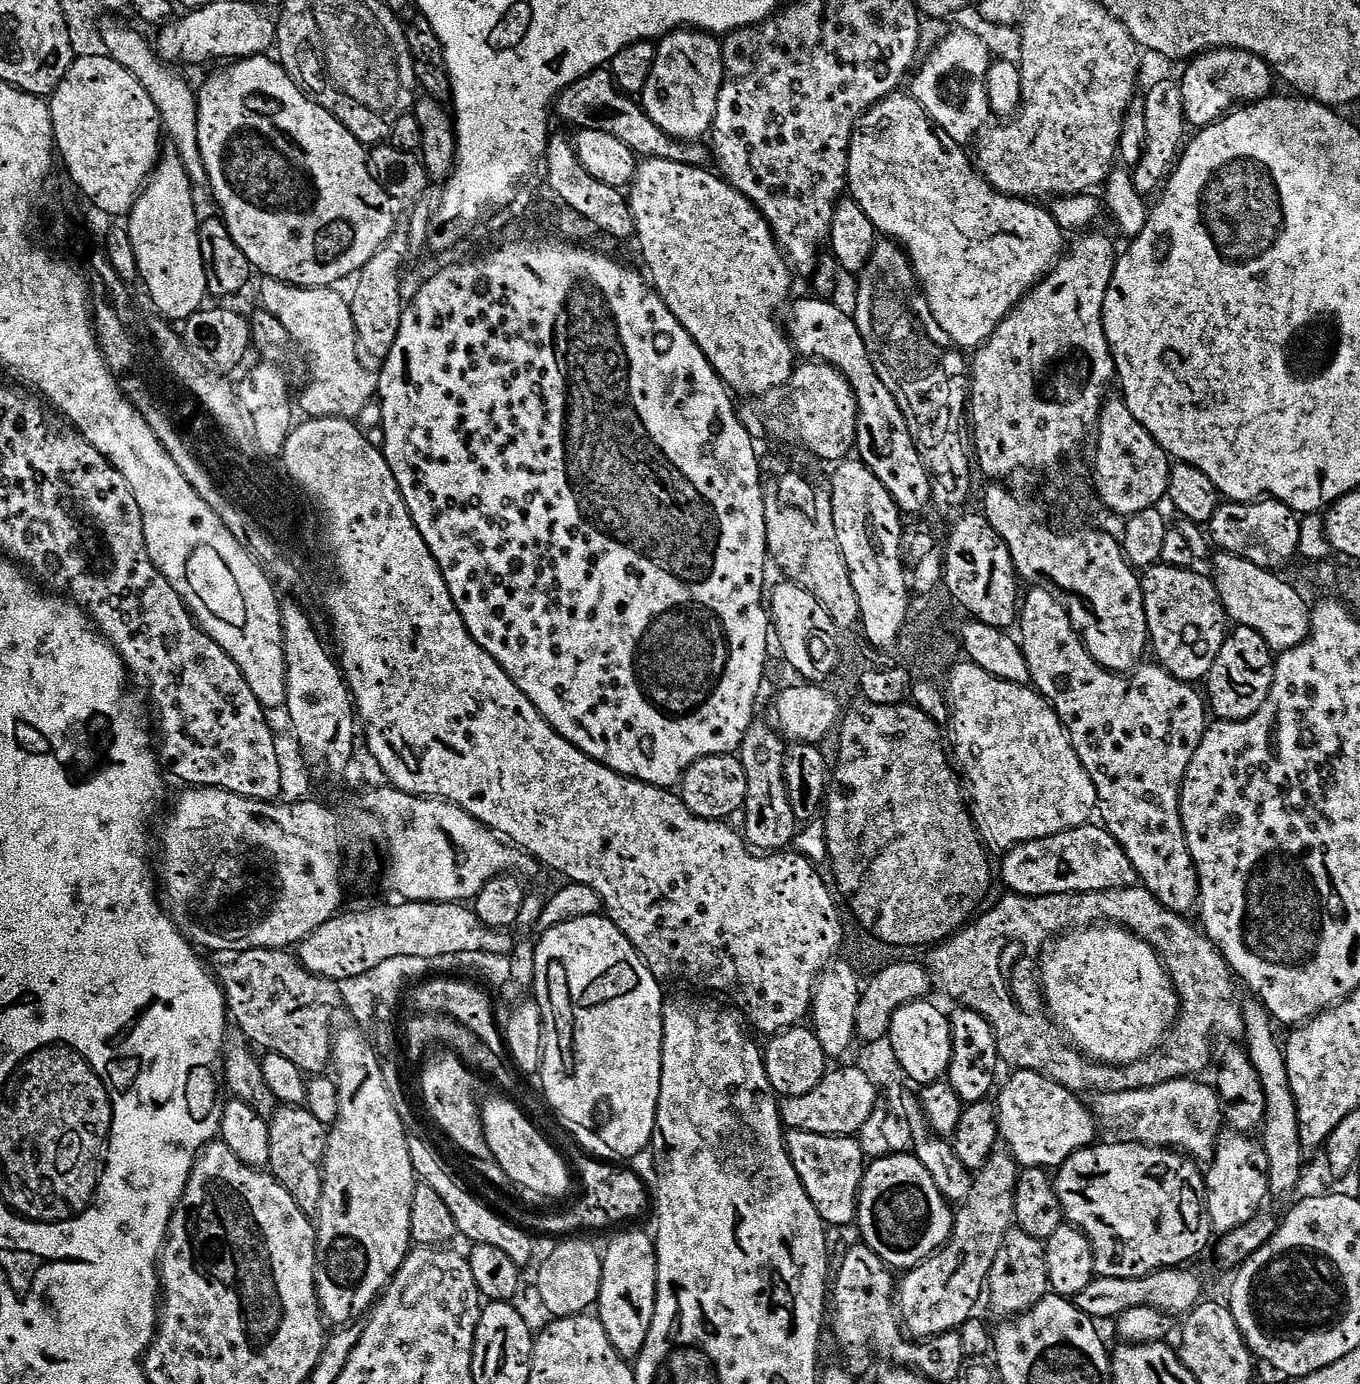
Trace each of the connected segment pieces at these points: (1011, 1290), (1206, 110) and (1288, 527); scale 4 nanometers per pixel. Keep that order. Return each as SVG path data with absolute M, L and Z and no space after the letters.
M1013 1227L1004 1235L1004 1241L994 1258L992 1271L986 1281L986 1296L1005 1317L1011 1318L1028 1311L1043 1296L1049 1295L1048 1267L1046 1266L1045 1241L1030 1238L1018 1227Z
M1214 48L1199 53L1187 65L1189 68L1185 70L1184 77L1179 77L1178 80L1185 121L1191 127L1193 124L1193 129L1196 130L1215 124L1225 113L1238 106L1238 68L1265 68L1267 64L1262 57L1241 48Z
M1261 498L1246 504L1221 503L1210 521L1216 548L1246 558L1254 566L1269 570L1280 570L1283 564L1296 560L1299 550L1299 528L1301 517L1280 500Z

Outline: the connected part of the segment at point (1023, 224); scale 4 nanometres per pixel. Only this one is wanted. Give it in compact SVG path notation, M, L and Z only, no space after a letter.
M897 90L885 100L880 100L872 105L860 118L855 132L852 133L852 141L848 147L848 187L852 199L863 210L874 225L878 225L878 232L881 237L895 241L903 249L905 255L916 273L919 286L923 291L924 298L928 300L929 308L940 330L945 333L957 349L969 348L975 350L988 341L994 334L996 327L1005 320L1009 312L1028 295L1029 291L1036 287L1049 272L1052 271L1057 260L1060 259L1066 248L1066 232L1060 228L1058 222L1052 217L1047 207L1039 208L1039 203L1028 198L1019 196L1004 196L998 189L993 188L979 171L974 167L973 161L965 149L950 134L941 132L939 127L928 116L928 111L920 105L915 96L905 94Z

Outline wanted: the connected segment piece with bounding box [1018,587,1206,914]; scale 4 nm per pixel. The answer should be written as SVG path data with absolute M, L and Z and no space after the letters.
M1034 587L1027 591L1019 609L1018 641L1029 664L1031 683L1060 715L1082 766L1086 766L1086 774L1090 774L1094 782L1098 816L1104 819L1101 820L1103 827L1120 843L1126 858L1130 858L1134 866L1139 883L1148 888L1158 902L1170 911L1190 913L1200 898L1200 879L1196 876L1196 864L1188 849L1180 817L1180 788L1184 769L1190 766L1204 737L1205 697L1201 693L1199 696L1191 683L1174 678L1156 662L1141 663L1131 674L1109 672L1094 662L1079 632L1074 630L1067 610L1053 592Z

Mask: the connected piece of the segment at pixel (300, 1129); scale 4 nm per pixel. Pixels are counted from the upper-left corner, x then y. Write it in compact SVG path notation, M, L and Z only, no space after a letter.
M283 1105L272 1114L269 1123L269 1158L272 1176L291 1194L304 1212L311 1213L321 1196L322 1161L326 1147L326 1126L319 1118L299 1105Z

